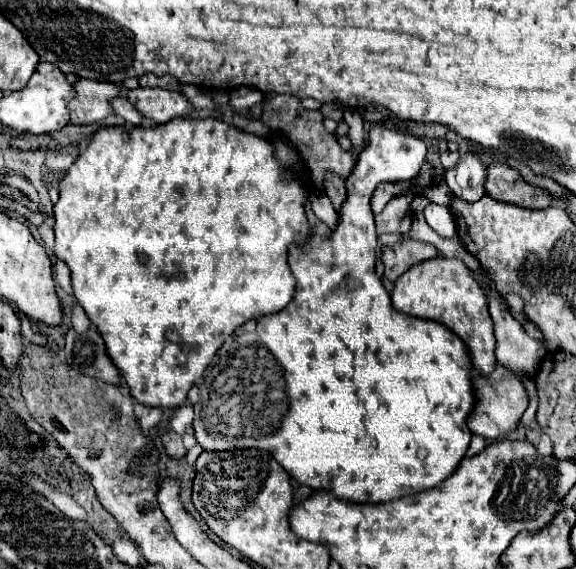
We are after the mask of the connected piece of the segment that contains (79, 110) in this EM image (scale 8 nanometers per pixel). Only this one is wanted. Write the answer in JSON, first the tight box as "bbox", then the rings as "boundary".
{"bbox":[69,78,119,124],"boundary":[[[79,78],[73,88],[77,94],[69,102],[71,124],[95,124],[113,112],[109,100],[119,94],[119,88],[111,82],[89,82]]]}

